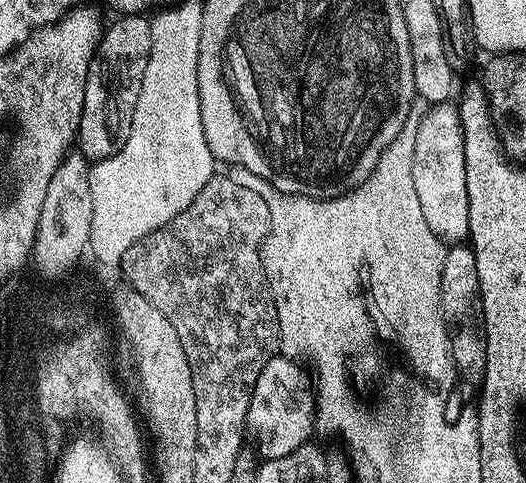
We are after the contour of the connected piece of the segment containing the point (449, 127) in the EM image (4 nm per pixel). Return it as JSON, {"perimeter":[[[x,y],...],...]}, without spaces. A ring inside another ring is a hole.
{"perimeter":[[[442,103],[432,106],[430,113],[420,118],[415,135],[415,151],[411,163],[411,179],[415,179],[415,195],[419,195],[419,207],[427,227],[446,243],[461,243],[469,236],[469,208],[467,207],[467,177],[463,167],[463,131],[457,114],[457,105]]]}

